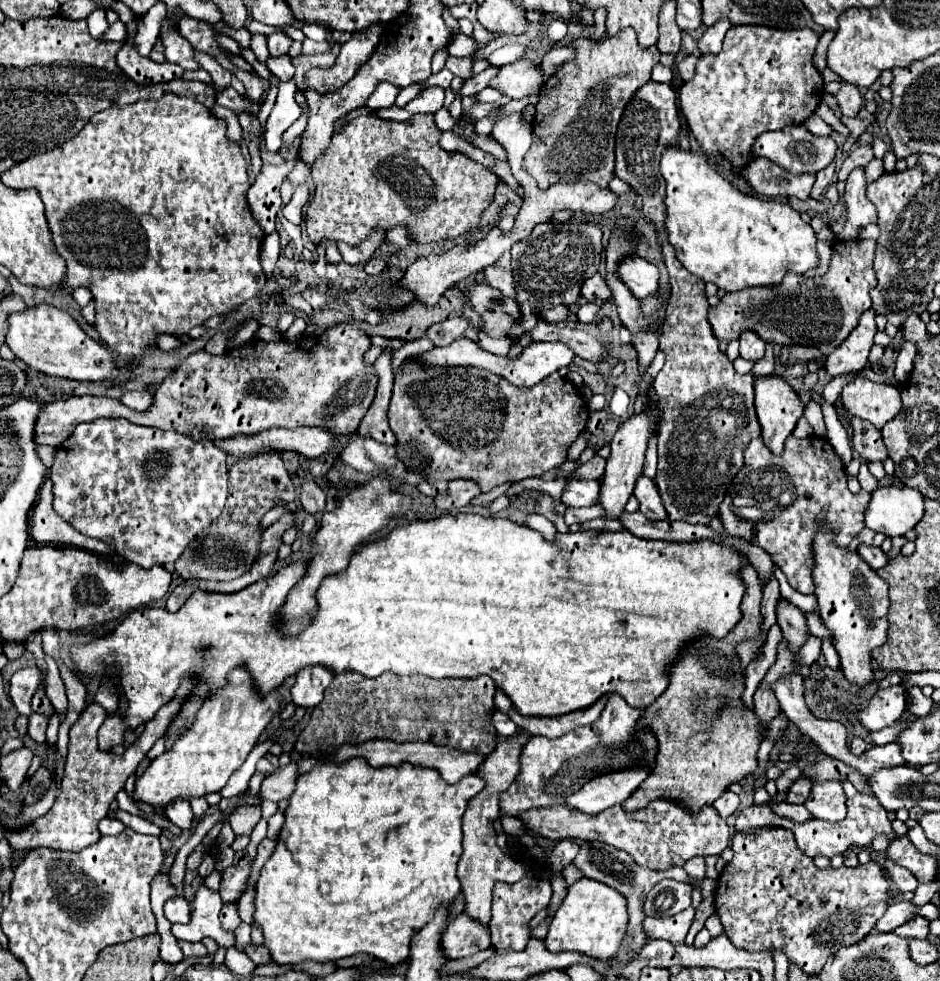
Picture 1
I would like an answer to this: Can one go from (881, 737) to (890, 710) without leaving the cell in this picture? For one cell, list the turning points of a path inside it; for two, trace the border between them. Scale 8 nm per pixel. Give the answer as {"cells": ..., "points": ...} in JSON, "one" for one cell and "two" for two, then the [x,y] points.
{"cells":"two","points":[[869,732],[879,731],[894,725],[907,708]]}

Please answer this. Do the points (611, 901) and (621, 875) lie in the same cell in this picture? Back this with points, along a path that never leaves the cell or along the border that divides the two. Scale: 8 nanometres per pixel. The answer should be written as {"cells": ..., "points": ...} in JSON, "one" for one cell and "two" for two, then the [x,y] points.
{"cells":"two","points":[[583,878],[593,879],[597,882],[600,881],[600,883],[616,889],[627,900],[629,915],[627,931],[615,958]]}

